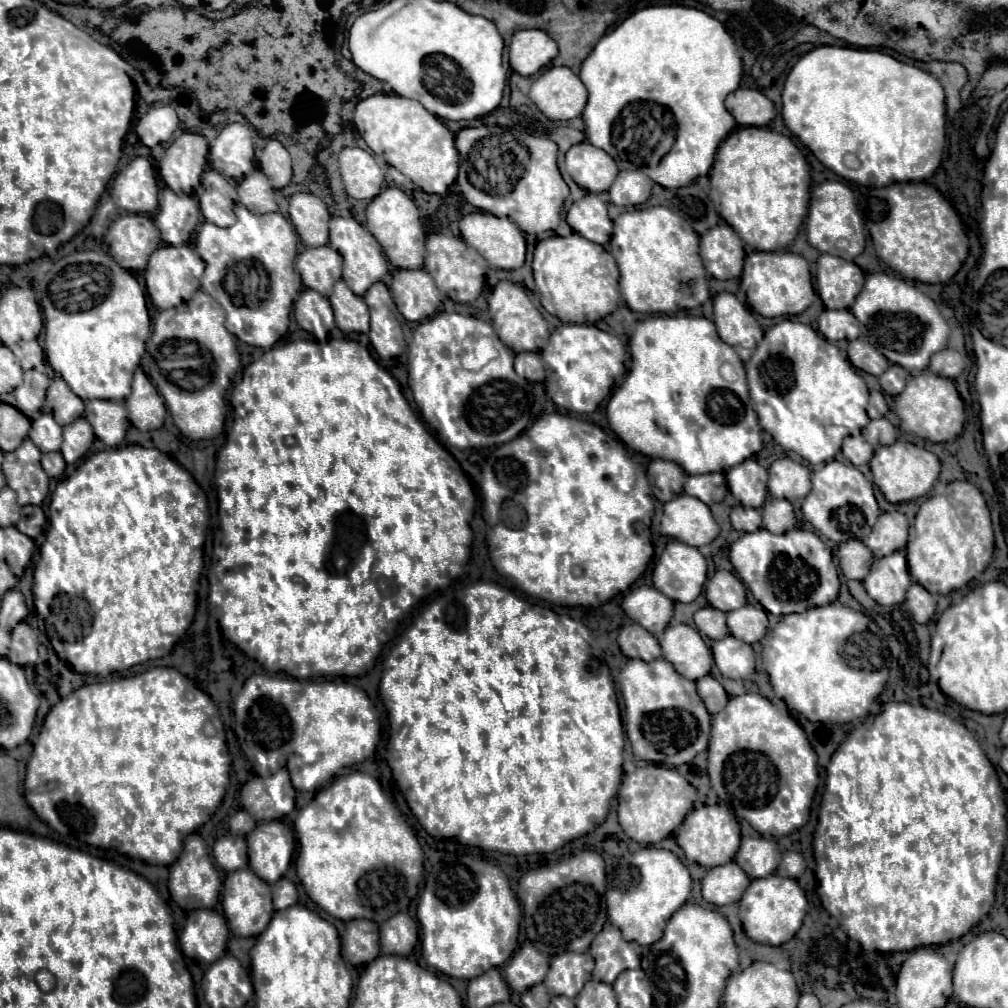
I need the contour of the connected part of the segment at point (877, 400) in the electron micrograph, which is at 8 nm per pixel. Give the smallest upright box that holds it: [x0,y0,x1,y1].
[868,391,888,417]

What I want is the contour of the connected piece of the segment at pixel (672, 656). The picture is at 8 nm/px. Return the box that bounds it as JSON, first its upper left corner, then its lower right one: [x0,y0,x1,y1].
[662,625,712,681]

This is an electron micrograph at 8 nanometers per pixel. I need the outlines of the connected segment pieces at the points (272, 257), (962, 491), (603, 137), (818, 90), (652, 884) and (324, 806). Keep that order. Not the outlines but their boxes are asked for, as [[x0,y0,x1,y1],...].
[[196,205,303,347],[908,481,994,595],[580,5,742,189],[782,47,944,187],[606,847,692,945],[294,771,424,925]]

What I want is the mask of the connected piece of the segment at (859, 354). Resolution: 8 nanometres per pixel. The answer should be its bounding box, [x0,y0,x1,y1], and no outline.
[848,339,890,377]

